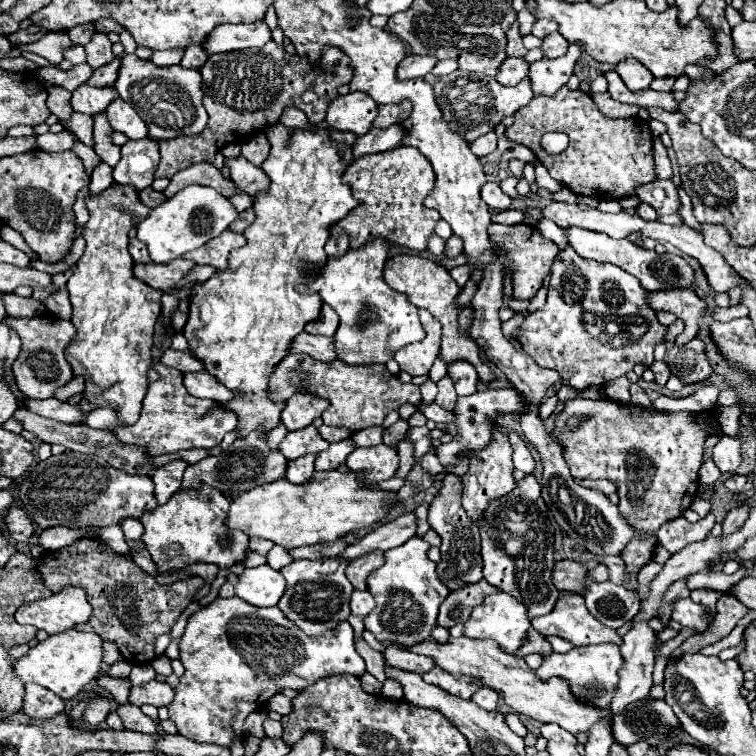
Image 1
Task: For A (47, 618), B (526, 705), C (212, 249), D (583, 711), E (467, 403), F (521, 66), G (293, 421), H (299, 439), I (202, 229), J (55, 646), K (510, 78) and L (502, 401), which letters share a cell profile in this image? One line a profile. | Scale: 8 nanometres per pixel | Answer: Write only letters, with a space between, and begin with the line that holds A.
A
B D
C
E L
F K
G
H
I
J

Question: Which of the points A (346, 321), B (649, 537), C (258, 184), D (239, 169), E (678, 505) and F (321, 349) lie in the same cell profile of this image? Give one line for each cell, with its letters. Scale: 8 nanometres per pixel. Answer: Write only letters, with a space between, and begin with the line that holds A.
A
B E
C D
F

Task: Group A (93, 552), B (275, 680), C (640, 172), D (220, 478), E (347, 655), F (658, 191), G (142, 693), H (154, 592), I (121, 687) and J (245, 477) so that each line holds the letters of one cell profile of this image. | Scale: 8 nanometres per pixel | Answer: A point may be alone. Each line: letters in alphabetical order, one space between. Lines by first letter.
A H
B E
C
D J
F
G
I

